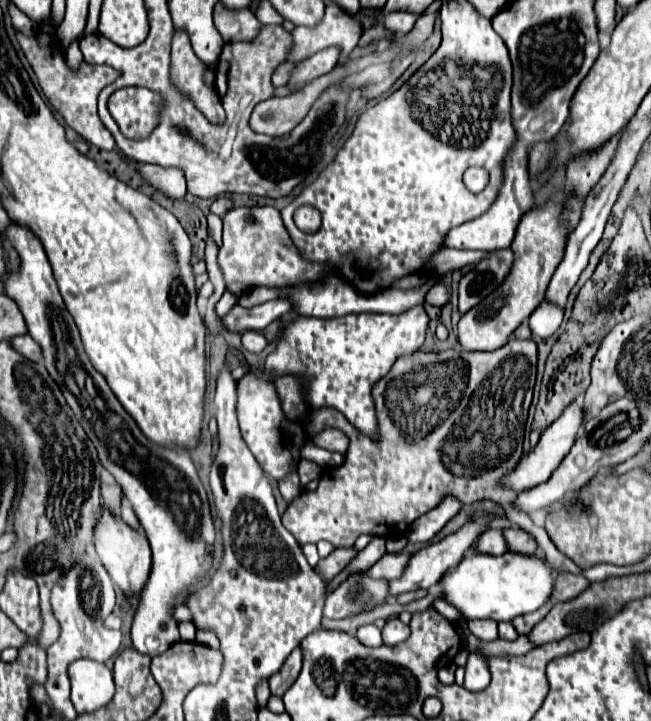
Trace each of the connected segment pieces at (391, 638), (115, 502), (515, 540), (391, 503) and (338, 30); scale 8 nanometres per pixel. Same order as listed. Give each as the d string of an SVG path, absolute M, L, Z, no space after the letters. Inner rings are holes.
M392 617L386 621L386 627L382 629L382 639L386 645L398 645L410 637L410 627L404 625L398 617Z
M102 483L102 499L104 499L104 505L108 505L114 513L118 513L120 501L122 501L122 489L116 483L112 483L112 485Z
M510 527L510 529L504 529L502 533L504 533L508 551L522 553L522 555L532 555L536 551L536 541L526 531L522 531L518 527Z
M510 339L502 349L496 349L496 351L490 351L490 353L480 353L480 351L454 351L454 349L448 349L448 351L442 351L442 353L422 353L422 351L416 351L412 355L400 357L394 363L394 367L390 369L390 373L386 377L382 377L374 385L374 391L372 391L374 403L376 403L376 415L378 415L378 429L380 429L380 437L382 437L380 443L374 443L370 437L366 437L364 433L360 433L354 425L350 425L346 421L346 417L342 413L338 413L338 411L334 411L330 407L312 411L309 415L309 437L312 438L326 427L334 427L340 429L342 433L348 433L348 439L350 439L348 457L344 459L344 463L340 467L328 469L320 477L320 483L318 483L318 487L314 491L302 491L288 505L288 509L282 515L284 527L294 533L294 537L296 537L296 541L300 541L300 545L318 543L320 539L324 539L324 541L330 541L334 547L352 547L354 541L360 535L364 535L364 533L376 533L376 531L380 531L380 535L386 535L386 537L404 535L408 531L408 527L420 515L424 515L430 509L434 509L436 505L440 505L440 501L444 497L456 497L460 503L474 503L474 501L480 501L480 499L494 499L498 505L510 507L512 495L516 495L516 491L504 487L500 481L502 481L502 477L506 477L518 465L520 455L522 455L524 425L526 425L528 407L530 407L530 401L532 401L534 379L536 379L536 359L538 359L538 347L536 347L536 343L532 339L526 339L526 341L522 341L522 339ZM480 387L482 387L482 417L478 415L478 407L476 407L476 395L480 393ZM494 431L500 431L500 437L494 437Z
M332 3L330 7L326 7L326 15L320 21L320 25L312 27L312 29L302 27L302 33L298 33L298 29L295 28L291 34L294 49L290 51L286 61L296 63L320 49L338 47L340 49L338 65L344 65L348 61L352 49L358 45L362 27L350 13L340 9L336 3Z

